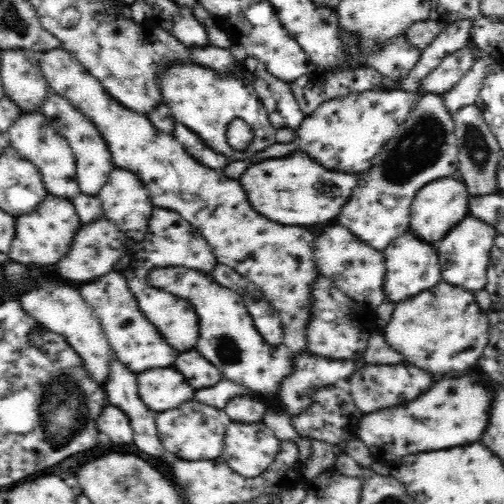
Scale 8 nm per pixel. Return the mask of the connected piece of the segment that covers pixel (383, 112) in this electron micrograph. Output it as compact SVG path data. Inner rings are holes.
M411 90L364 91L324 101L307 115L296 129L297 150L318 165L344 173L365 173L381 148L394 136L396 128L408 118L418 93Z

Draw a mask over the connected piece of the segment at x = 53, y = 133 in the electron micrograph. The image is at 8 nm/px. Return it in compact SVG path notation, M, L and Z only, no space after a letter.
M40 112L23 113L8 129L8 141L22 157L36 165L44 186L50 194L58 198L74 198L80 194L76 184L75 156L71 146L63 134L60 134L50 121Z

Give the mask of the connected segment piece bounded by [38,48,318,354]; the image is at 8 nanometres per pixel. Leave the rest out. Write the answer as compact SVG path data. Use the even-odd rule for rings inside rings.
M62 48L46 51L38 54L38 61L51 92L68 100L100 131L115 168L135 173L146 187L154 207L176 211L196 227L212 247L217 263L230 266L254 283L280 315L285 346L293 354L307 352L304 336L310 318L312 282L318 272L314 234L298 226L274 224L256 214L238 180L230 180L198 163L173 134L157 130L147 115L122 107L71 52Z

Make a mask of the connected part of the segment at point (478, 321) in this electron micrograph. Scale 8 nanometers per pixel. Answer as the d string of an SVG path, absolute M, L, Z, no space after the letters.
M442 282L432 286L426 292L420 292L404 302L398 302L392 314L392 320L384 328L384 338L386 342L398 350L400 354L406 356L414 366L428 370L428 372L448 372L464 371L476 368L477 360L482 356L482 352L488 344L489 323L487 315L480 310L476 304L476 299L472 292L466 292L462 288L456 288L452 284L442 284Z

